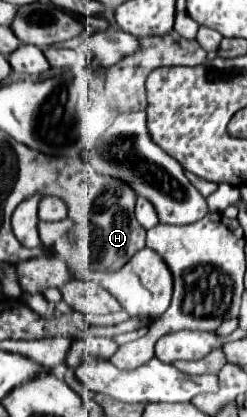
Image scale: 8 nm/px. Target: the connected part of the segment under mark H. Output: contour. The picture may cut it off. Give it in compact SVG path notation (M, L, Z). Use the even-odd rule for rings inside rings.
M99 175L99 193L93 201L91 211L91 223L95 231L95 247L93 247L93 261L91 267L97 271L115 271L123 267L129 257L133 257L137 251L145 247L145 229L137 223L133 209L135 209L135 195L133 189L127 183L121 183L121 179L113 179L107 175Z

